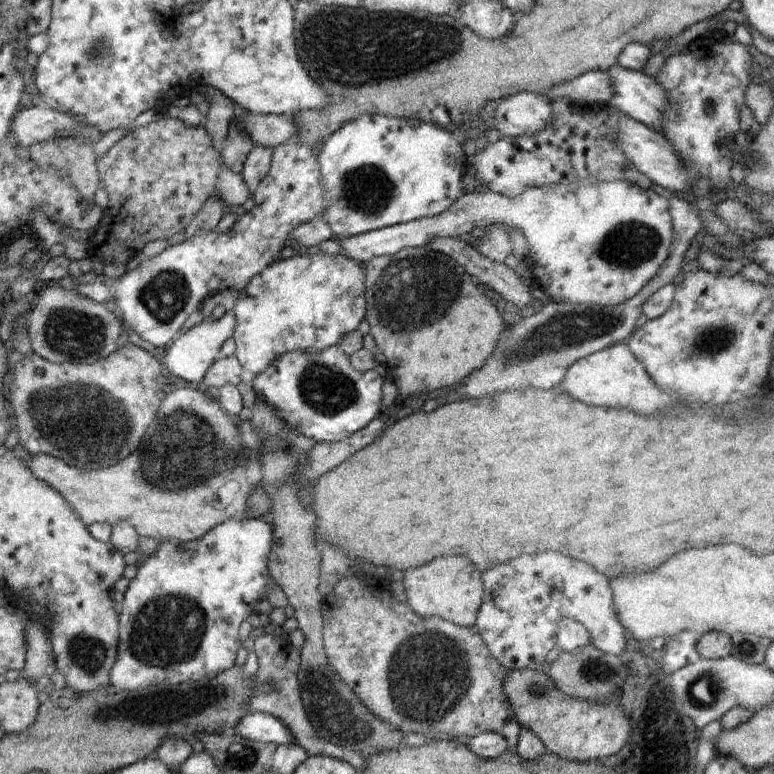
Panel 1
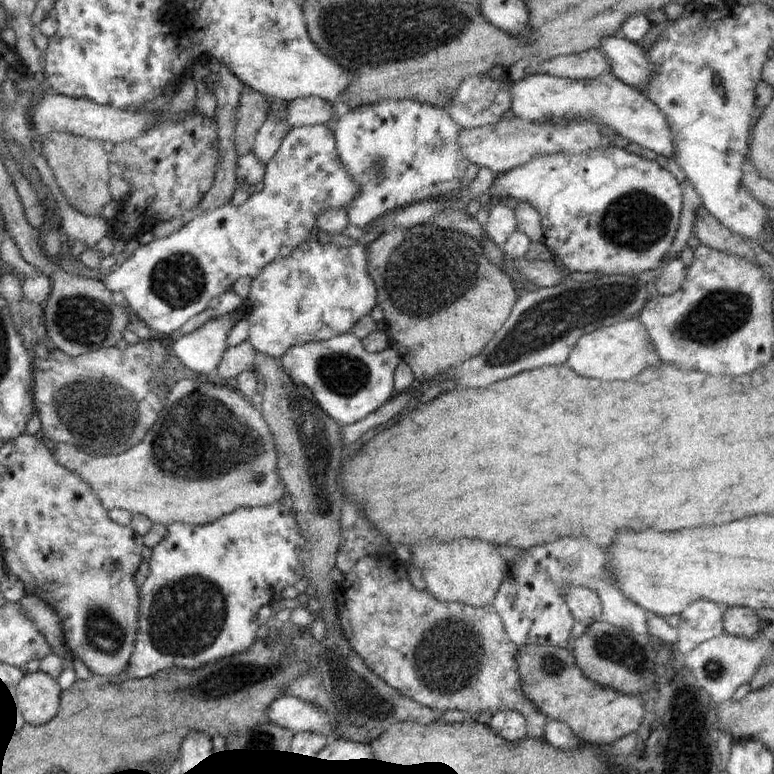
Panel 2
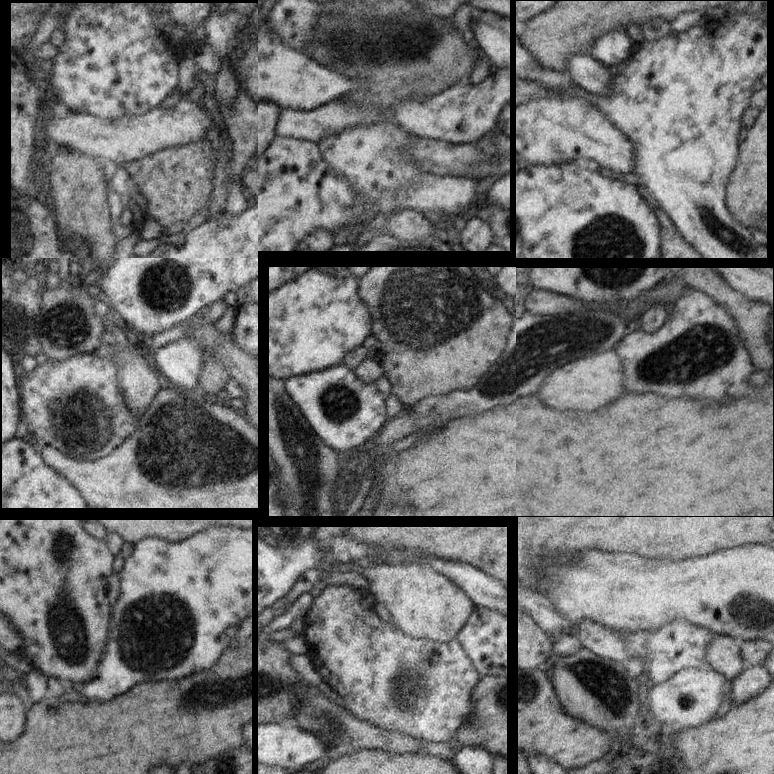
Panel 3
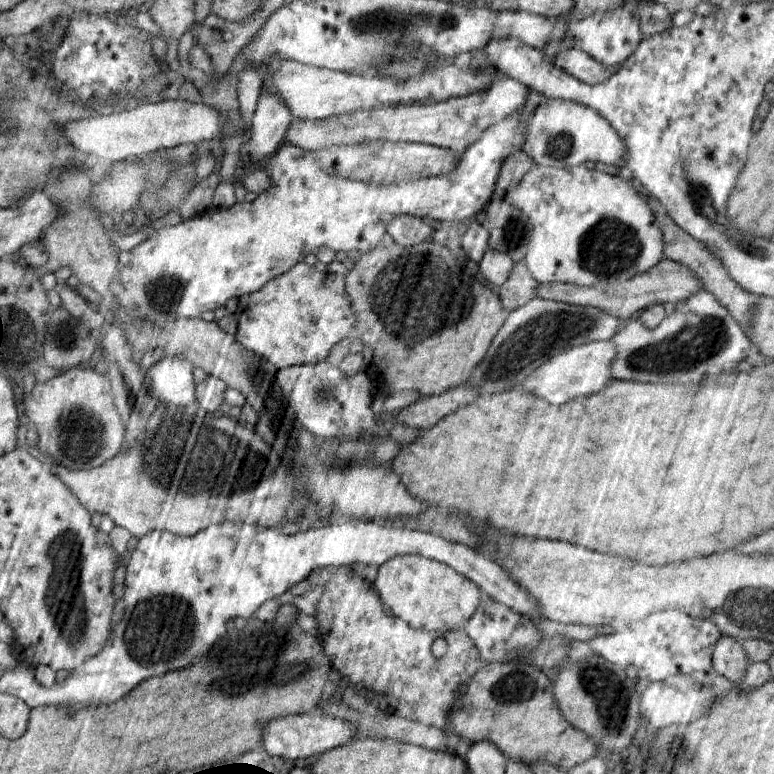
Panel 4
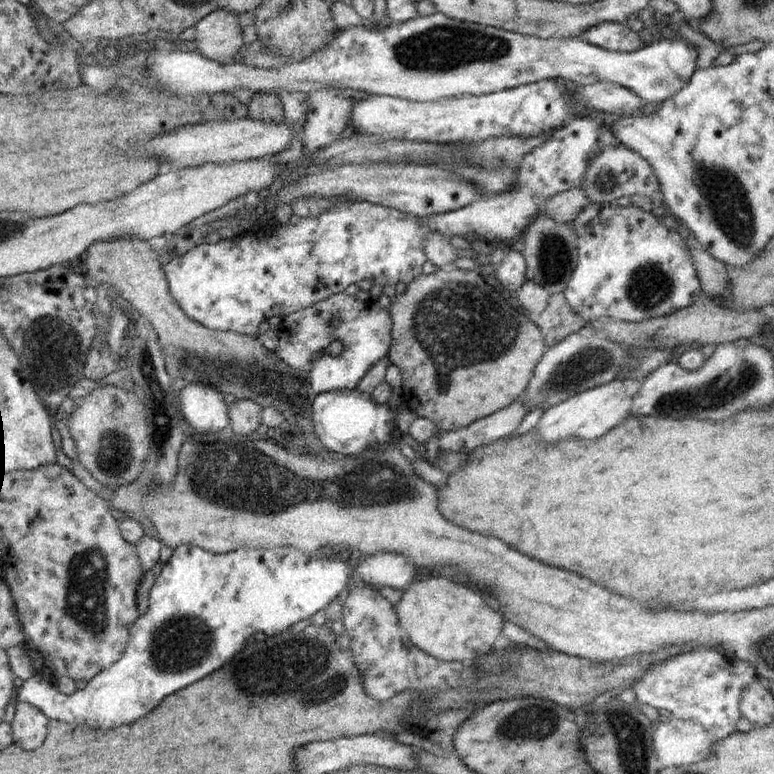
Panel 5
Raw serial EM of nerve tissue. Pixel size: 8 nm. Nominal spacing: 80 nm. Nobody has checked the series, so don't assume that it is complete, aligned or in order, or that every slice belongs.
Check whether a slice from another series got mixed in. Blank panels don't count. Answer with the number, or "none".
none

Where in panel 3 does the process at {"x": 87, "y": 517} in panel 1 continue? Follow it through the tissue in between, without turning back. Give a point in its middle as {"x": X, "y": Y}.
{"x": 190, "y": 460}

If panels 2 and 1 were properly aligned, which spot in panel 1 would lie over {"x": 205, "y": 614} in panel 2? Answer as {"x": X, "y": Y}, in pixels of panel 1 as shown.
{"x": 183, "y": 629}

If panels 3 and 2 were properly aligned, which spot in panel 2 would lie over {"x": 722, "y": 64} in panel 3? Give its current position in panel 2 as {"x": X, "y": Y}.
{"x": 739, "y": 37}

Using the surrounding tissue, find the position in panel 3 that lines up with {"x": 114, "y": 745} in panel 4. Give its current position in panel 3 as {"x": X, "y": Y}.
{"x": 107, "y": 749}

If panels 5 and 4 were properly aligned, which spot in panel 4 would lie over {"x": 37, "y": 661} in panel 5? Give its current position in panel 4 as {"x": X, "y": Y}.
{"x": 12, "y": 651}

